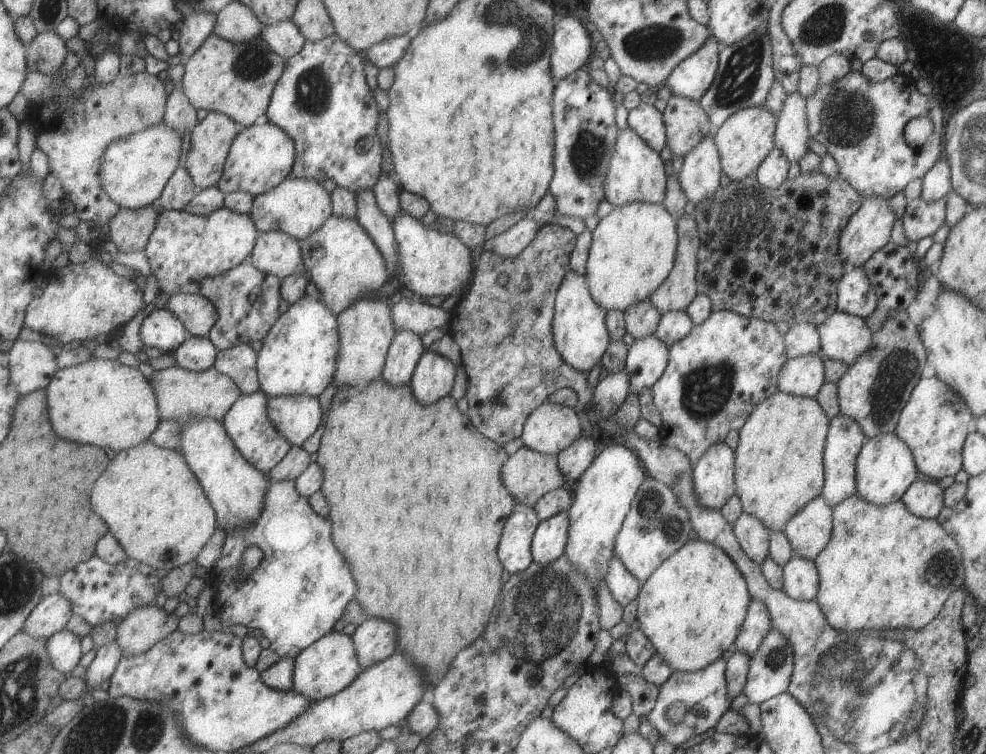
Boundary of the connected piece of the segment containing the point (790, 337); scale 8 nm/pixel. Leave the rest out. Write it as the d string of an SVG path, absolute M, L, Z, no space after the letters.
M799 323L788 328L783 335L784 349L789 359L801 355L819 355L820 340L816 327Z

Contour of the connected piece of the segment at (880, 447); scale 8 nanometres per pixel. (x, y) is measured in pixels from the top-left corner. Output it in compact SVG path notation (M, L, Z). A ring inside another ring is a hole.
M895 433L878 434L861 447L856 456L856 492L865 502L874 505L888 505L899 501L907 487L921 476L909 447L895 436Z

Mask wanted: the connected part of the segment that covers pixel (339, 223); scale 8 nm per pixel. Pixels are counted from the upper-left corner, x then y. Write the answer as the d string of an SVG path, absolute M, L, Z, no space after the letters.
M331 214L318 231L300 240L300 251L307 280L317 288L318 300L335 316L361 298L375 293L388 278L384 258L355 219Z

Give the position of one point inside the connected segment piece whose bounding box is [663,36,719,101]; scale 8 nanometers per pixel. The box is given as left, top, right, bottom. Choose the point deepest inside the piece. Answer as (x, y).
(692, 76)

